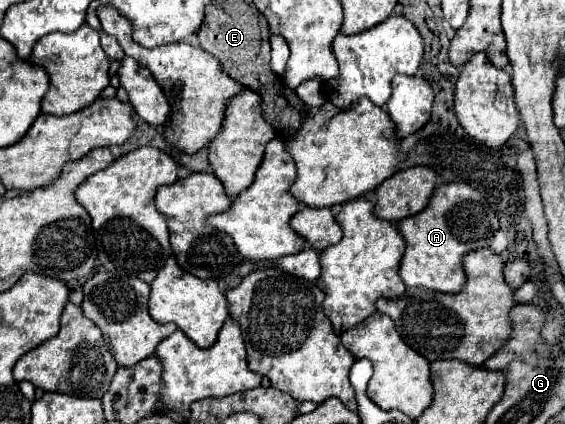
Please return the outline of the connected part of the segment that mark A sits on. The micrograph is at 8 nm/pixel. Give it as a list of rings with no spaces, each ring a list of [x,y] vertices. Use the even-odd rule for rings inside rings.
[[[446,183],[434,189],[434,197],[422,213],[398,221],[398,229],[406,239],[406,251],[400,263],[400,277],[406,287],[458,293],[466,285],[466,273],[462,267],[464,255],[490,247],[490,241],[498,231],[498,219],[474,187],[466,183]]]

